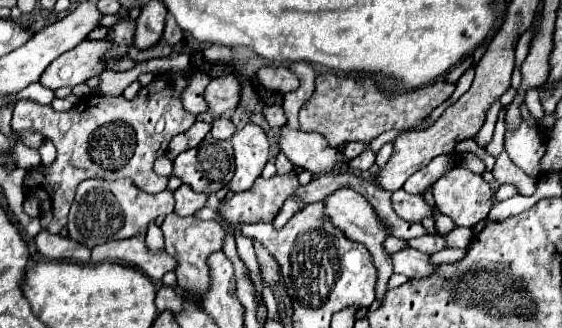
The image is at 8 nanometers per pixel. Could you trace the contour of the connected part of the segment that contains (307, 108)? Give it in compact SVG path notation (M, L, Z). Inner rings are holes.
M327 71L317 75L315 91L299 111L299 123L301 123L301 131L321 133L331 147L339 147L345 141L361 141L369 145L371 139L375 139L383 131L389 129L401 131L401 129L417 127L437 105L449 99L453 89L455 85L437 81L433 85L411 89L405 93L393 93L393 97L389 97L387 93L379 91L379 87L369 77L365 81L359 81L349 75L345 77Z

